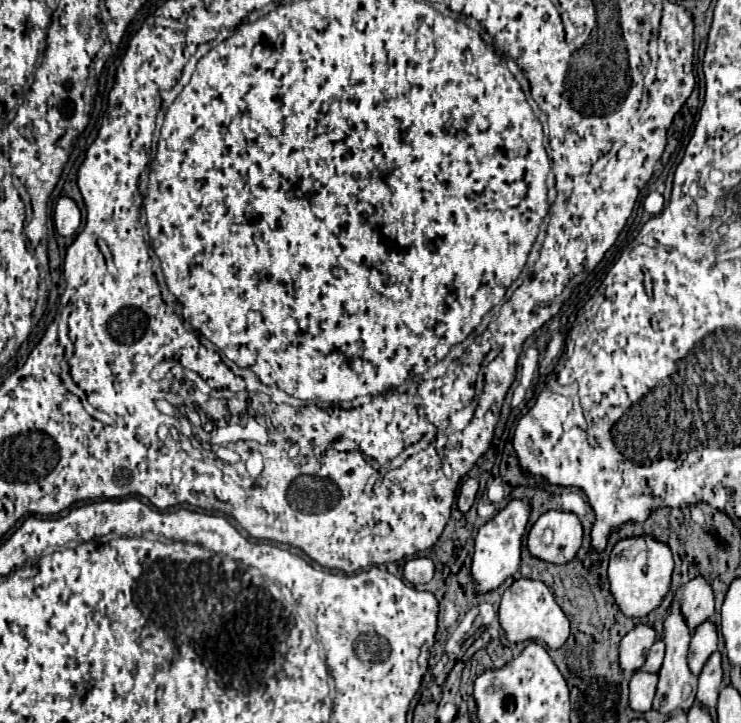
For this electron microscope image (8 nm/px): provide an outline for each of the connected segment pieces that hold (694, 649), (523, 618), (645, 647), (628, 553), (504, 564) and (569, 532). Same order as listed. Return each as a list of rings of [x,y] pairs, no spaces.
[[[713,620],[701,622],[691,636],[691,648],[689,648],[689,668],[693,674],[699,674],[709,654],[717,650],[717,626]]]
[[[531,578],[515,580],[503,592],[501,606],[499,606],[499,622],[509,642],[537,640],[547,644],[549,648],[561,648],[569,638],[569,618],[561,610],[561,606],[555,602],[547,584],[541,580],[531,580]]]
[[[637,624],[631,632],[627,632],[621,640],[621,646],[619,646],[621,668],[625,672],[639,670],[655,640],[657,640],[657,632],[649,624]]]
[[[635,536],[619,540],[609,554],[609,588],[621,608],[629,618],[643,618],[655,610],[669,590],[673,574],[673,556],[665,542],[653,536]]]
[[[511,500],[503,510],[499,510],[485,526],[479,528],[475,538],[475,554],[473,554],[473,566],[471,574],[477,584],[477,592],[489,592],[499,588],[509,576],[513,576],[519,570],[521,562],[521,546],[523,546],[523,534],[527,530],[531,514],[529,500]]]
[[[549,510],[529,532],[529,552],[545,562],[567,564],[575,558],[583,542],[583,526],[571,512]]]

